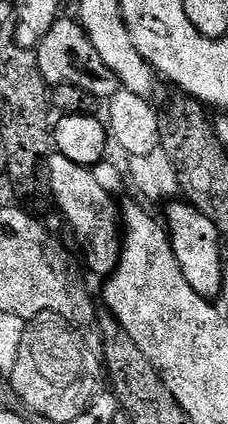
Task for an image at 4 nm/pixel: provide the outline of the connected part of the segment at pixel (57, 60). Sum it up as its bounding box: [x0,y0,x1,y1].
[36,17,120,100]

